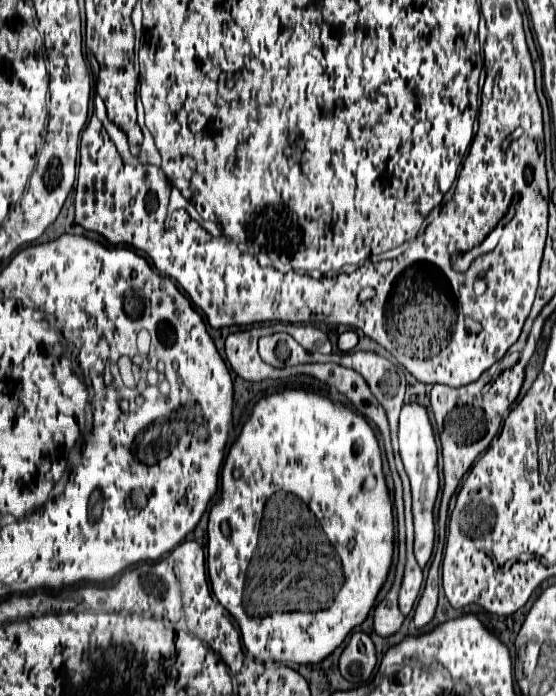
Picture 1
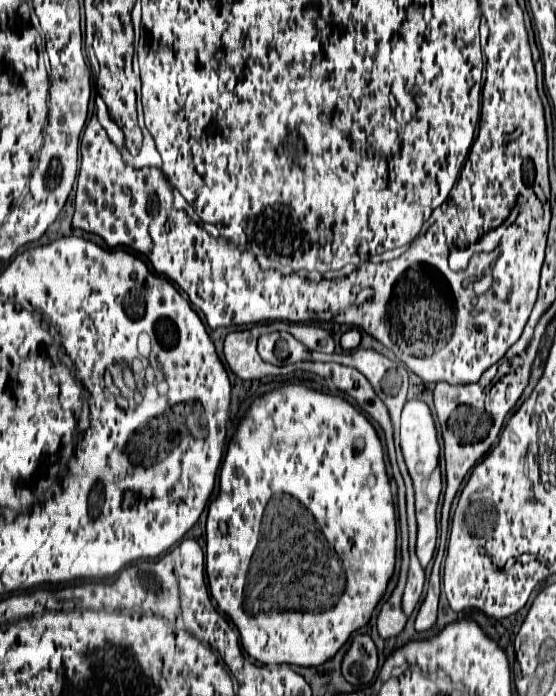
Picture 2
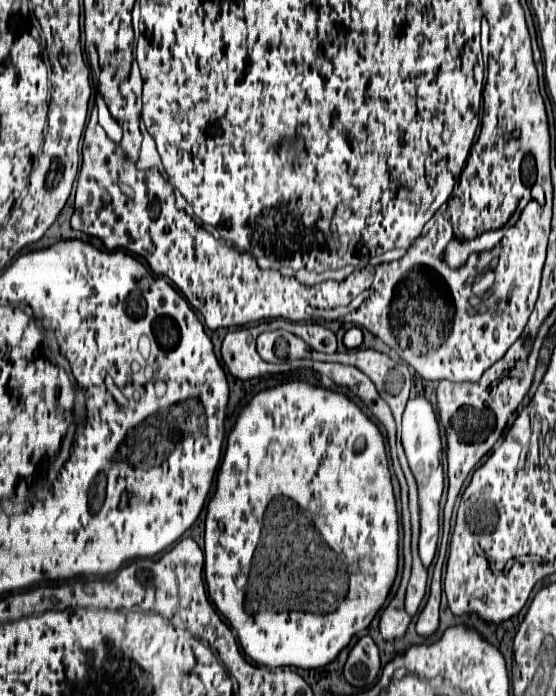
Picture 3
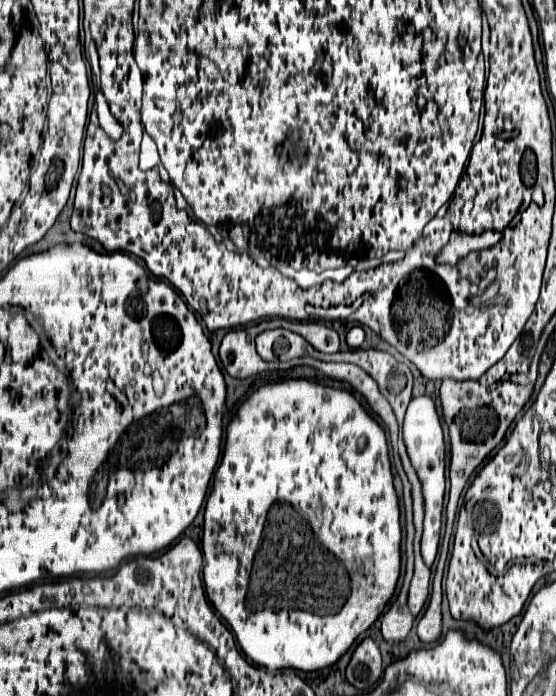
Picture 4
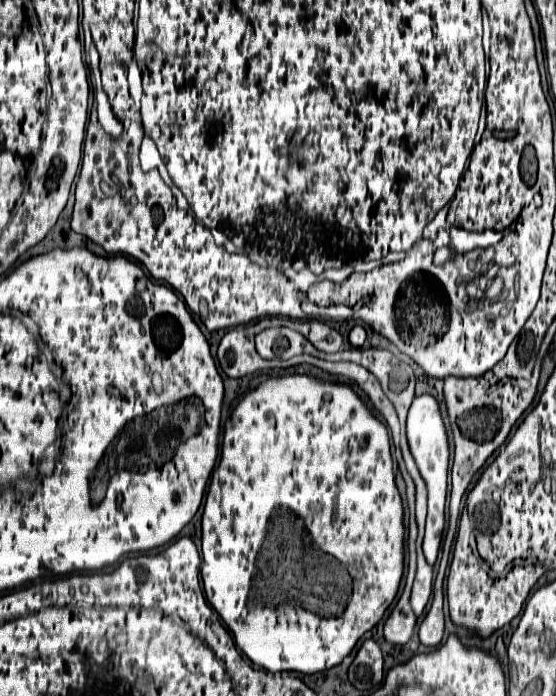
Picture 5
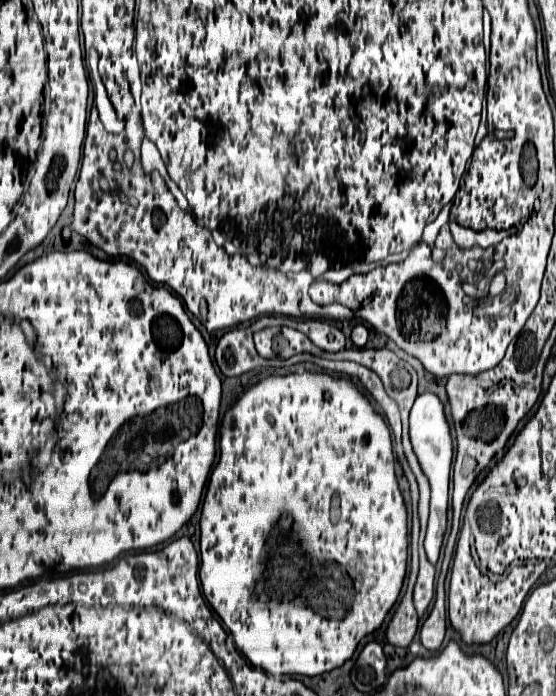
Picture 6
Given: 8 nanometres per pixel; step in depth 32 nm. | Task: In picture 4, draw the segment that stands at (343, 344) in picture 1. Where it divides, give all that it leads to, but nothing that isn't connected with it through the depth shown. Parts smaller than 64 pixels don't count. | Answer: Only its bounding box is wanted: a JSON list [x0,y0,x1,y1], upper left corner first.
[346,326,364,348]

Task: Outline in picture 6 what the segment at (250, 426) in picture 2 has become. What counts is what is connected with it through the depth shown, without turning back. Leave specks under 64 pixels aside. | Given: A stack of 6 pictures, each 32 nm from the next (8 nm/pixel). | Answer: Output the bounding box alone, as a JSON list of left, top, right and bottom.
[200,372,408,676]

